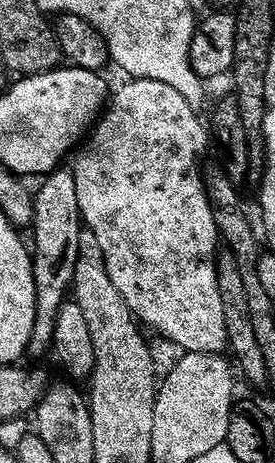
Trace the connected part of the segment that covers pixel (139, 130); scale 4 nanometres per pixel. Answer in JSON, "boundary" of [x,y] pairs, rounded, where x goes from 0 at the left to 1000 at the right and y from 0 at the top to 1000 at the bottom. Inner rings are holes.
{"boundary":[[[473,171],[444,190],[411,199],[378,246],[360,255],[335,289],[309,302],[305,315],[280,328],[284,346],[262,354],[276,382],[276,425],[291,432],[291,460],[302,484],[349,503],[349,521],[364,521],[364,538],[378,538],[378,564],[393,581],[393,598],[407,598],[407,616],[436,631],[436,641],[487,678],[491,691],[513,693],[535,708],[578,715],[618,741],[665,749],[665,760],[698,765],[807,767],[833,752],[829,693],[815,693],[815,650],[800,650],[800,616],[793,613],[793,562],[785,553],[800,542],[800,510],[778,454],[749,415],[749,391],[738,363],[720,363],[720,335],[767,324],[771,294],[742,263],[738,251],[625,192],[625,184],[582,184],[582,175],[535,171]]]}

